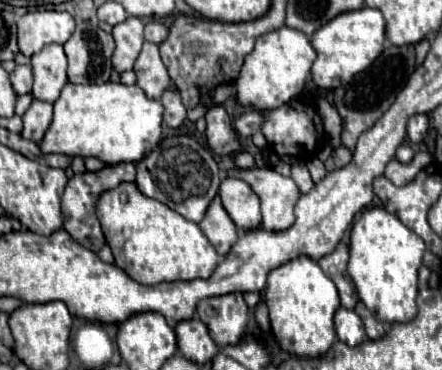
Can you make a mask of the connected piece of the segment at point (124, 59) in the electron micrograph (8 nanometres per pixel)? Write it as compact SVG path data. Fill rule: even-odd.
M127 17L123 23L113 27L111 35L115 39L113 69L117 73L133 69L133 63L143 45L143 21L139 17Z

